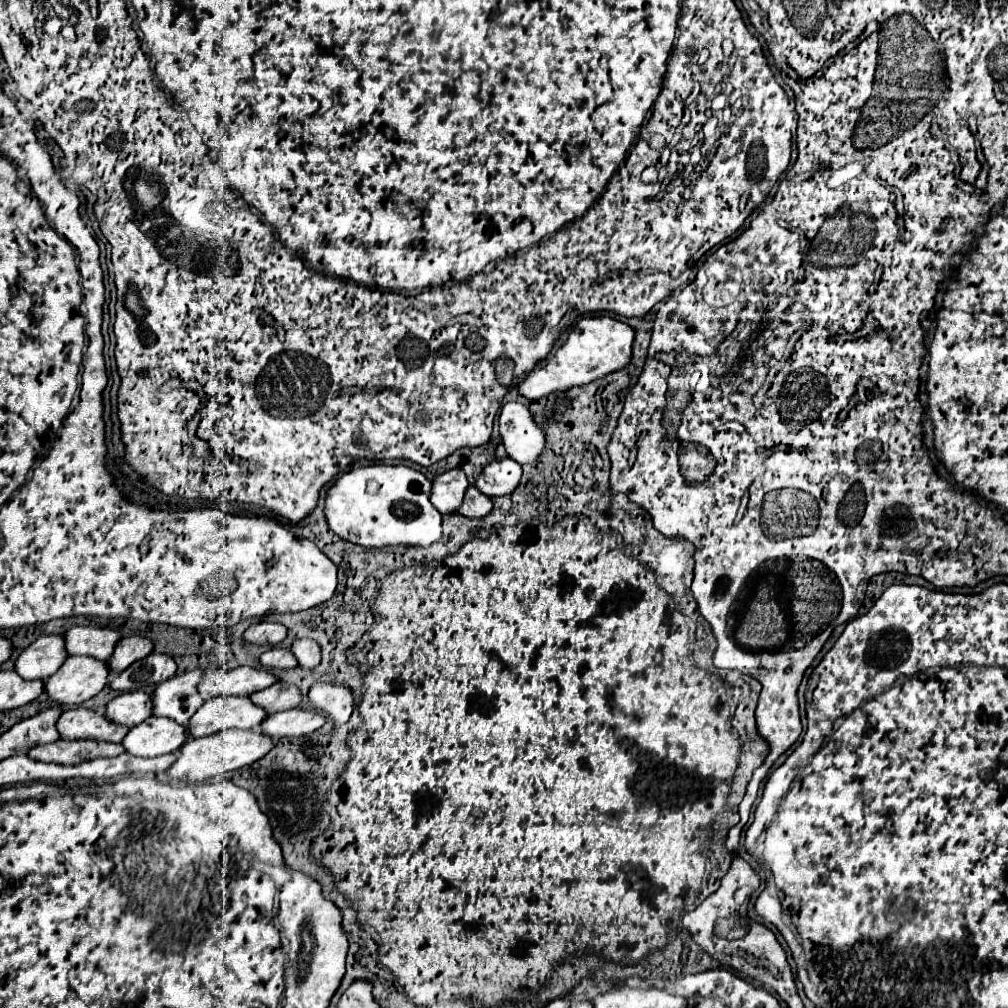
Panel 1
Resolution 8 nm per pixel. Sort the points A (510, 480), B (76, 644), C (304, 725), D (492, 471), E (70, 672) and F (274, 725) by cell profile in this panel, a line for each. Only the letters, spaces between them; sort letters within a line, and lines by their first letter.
A D
B
C F
E

